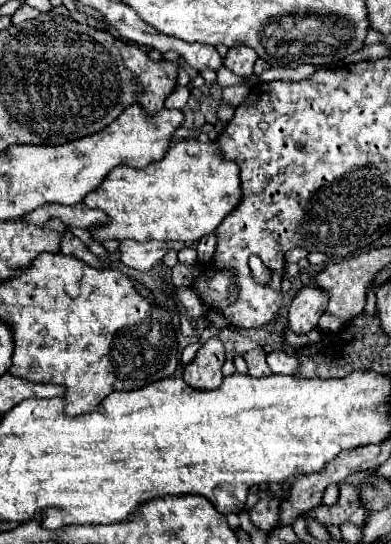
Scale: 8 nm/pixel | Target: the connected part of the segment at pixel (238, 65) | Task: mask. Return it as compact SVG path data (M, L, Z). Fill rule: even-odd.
M247 45L231 47L229 53L223 57L223 65L229 71L233 71L235 75L239 75L239 77L251 75L255 61L257 61L257 53L251 47L247 47Z

